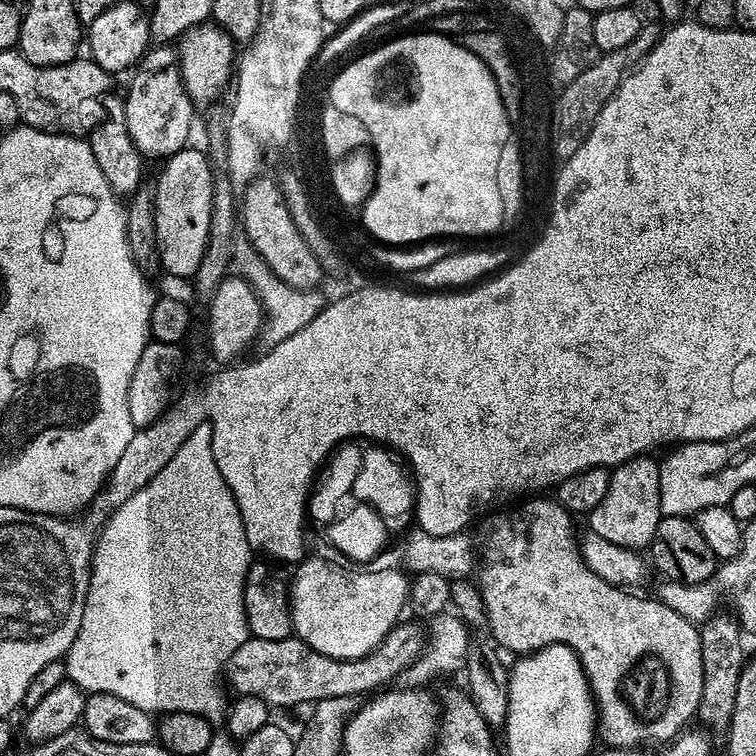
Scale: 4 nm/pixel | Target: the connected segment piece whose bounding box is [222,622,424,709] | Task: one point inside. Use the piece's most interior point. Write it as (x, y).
(282, 673)

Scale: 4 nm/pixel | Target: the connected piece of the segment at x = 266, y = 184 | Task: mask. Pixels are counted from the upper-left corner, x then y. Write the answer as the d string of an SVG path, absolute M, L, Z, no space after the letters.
M254 179L243 189L238 204L238 218L242 223L243 235L244 232L248 235L245 236L247 243L264 259L266 266L278 279L295 288L315 289L322 274L320 260L302 240L279 183L275 179L264 179Z

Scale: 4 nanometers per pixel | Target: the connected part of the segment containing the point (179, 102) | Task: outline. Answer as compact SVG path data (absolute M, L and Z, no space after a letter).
M172 46L149 47L140 60L138 68L139 71L135 73L137 76L133 78L132 85L128 88L128 96L123 97L126 130L130 130L130 138L134 142L134 146L138 146L141 156L145 158L170 157L176 152L181 152L189 143L188 135L192 132L192 108L194 109L194 101L188 96L183 74L180 72L180 58L177 49Z

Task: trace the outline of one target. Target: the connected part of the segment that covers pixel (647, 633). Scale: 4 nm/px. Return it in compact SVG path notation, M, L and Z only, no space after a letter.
M524 498L517 508L508 508L505 512L500 512L484 529L480 532L480 542L478 538L478 552L482 559L478 564L478 587L482 602L485 603L485 618L487 620L487 631L492 631L492 636L501 644L499 647L505 653L516 652L515 654L527 654L537 652L540 648L545 648L551 644L564 644L572 649L580 665L584 668L584 676L588 680L588 686L592 689L592 698L596 701L596 711L598 713L598 736L607 747L610 748L636 748L640 744L660 744L667 745L676 739L681 732L685 731L684 724L689 719L695 717L700 698L702 696L702 642L700 641L700 628L693 621L687 620L682 614L670 610L659 598L646 600L642 596L631 596L631 591L615 584L608 584L594 570L586 566L586 562L580 555L578 547L578 532L572 525L573 513L567 512L555 498L548 500L536 500L540 498Z

